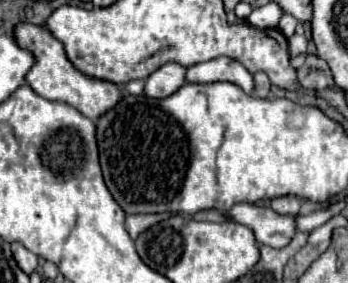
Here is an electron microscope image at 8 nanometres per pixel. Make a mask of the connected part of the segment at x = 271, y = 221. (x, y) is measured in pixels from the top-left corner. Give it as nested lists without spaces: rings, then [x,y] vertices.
[[[235,204],[229,212],[223,212],[229,222],[249,226],[255,232],[259,244],[269,244],[273,248],[283,248],[295,234],[295,218],[279,216],[271,208],[261,208],[255,204]]]

